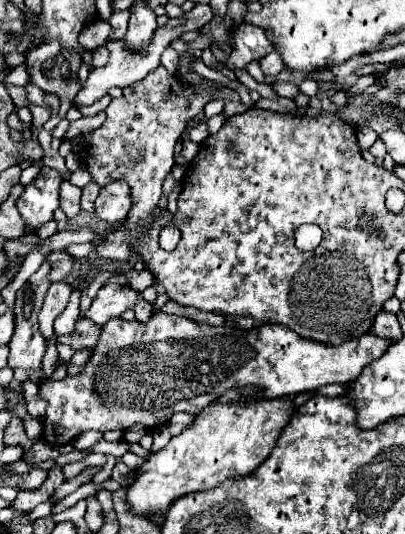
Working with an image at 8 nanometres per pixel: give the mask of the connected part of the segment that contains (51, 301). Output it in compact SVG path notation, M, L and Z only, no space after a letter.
M60 281L60 283L52 283L46 291L44 297L44 305L42 311L38 315L38 323L40 323L40 331L44 333L46 339L50 339L54 335L54 319L64 311L64 307L68 305L68 297L72 293L72 285L68 281Z

